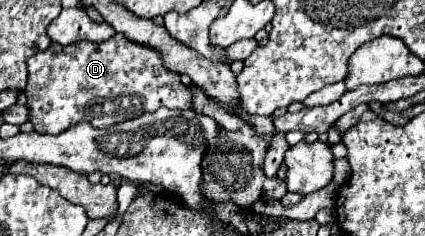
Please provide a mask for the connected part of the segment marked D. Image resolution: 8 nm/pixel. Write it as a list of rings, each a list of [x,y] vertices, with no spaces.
[[[116,33],[112,39],[104,43],[74,43],[70,47],[62,47],[54,43],[48,51],[42,51],[28,59],[28,85],[24,89],[28,97],[28,107],[32,109],[30,121],[34,129],[42,135],[58,135],[78,123],[90,123],[94,127],[110,127],[114,123],[122,123],[126,119],[134,119],[142,113],[154,113],[160,107],[168,109],[192,109],[194,85],[184,85],[180,75],[168,71],[162,63],[162,55],[148,47],[126,39]]]

